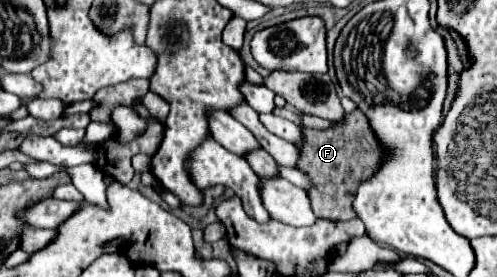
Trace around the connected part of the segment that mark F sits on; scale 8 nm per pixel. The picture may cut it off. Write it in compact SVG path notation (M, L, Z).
M357 109L351 115L345 115L345 119L335 129L317 131L307 127L303 133L305 143L299 147L301 159L297 169L305 171L313 181L313 189L309 191L313 213L317 217L337 221L355 219L357 213L353 211L353 195L357 193L357 187L369 179L369 175L377 173L377 167L385 157L385 147L381 147L381 141L377 135L373 135L369 119L365 119L365 115Z

